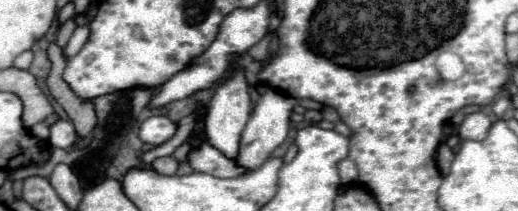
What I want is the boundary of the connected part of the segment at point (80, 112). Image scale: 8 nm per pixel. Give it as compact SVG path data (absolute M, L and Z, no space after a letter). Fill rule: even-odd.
M57 44L49 46L49 60L51 60L51 74L47 78L47 86L53 94L53 98L63 106L63 110L69 114L69 118L75 124L75 130L79 136L87 136L95 124L97 124L97 114L93 108L93 100L83 100L79 98L69 84L63 80L63 70L67 64L67 58L63 54L63 48Z

